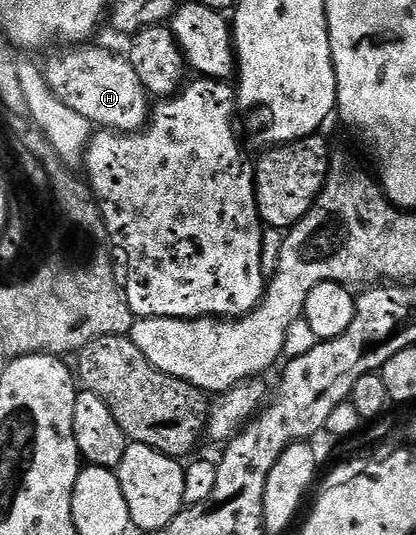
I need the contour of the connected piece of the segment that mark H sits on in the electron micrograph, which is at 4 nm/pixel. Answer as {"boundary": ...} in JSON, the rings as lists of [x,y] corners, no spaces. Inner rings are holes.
{"boundary":[[[80,43],[75,47],[57,49],[60,50],[48,62],[43,62],[44,78],[46,83],[50,83],[50,91],[54,91],[54,95],[58,95],[70,111],[78,111],[78,115],[91,121],[93,126],[113,133],[139,133],[147,126],[150,120],[150,94],[123,52],[111,53],[108,49],[99,49],[96,43]]]}

